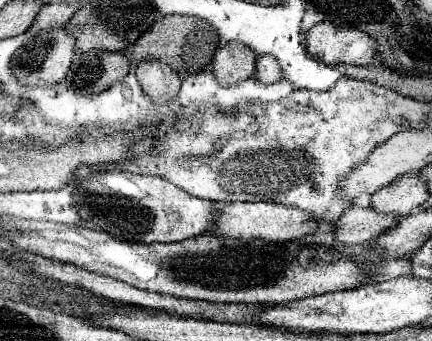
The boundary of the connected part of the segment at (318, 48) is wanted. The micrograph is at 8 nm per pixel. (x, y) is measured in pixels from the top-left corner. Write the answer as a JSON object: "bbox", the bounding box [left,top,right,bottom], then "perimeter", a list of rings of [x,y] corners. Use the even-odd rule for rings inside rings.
{"bbox":[305,22,375,66],"perimeter":[[[321,22],[307,30],[305,50],[311,58],[327,66],[367,66],[375,56],[375,42],[361,30]]]}

